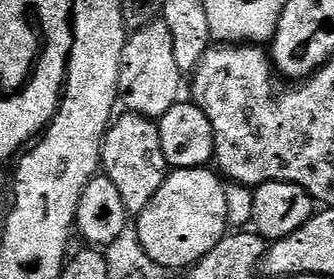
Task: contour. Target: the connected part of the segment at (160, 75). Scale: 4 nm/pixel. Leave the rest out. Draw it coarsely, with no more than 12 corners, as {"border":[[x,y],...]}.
{"border":[[162,21],[130,32],[119,103],[158,120],[185,77]]}

